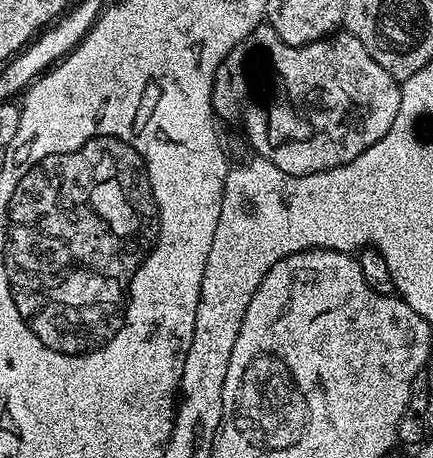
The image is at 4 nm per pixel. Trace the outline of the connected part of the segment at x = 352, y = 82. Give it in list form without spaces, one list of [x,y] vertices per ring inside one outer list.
[[[267,24],[254,28],[252,37],[247,38],[243,46],[232,49],[218,68],[212,89],[212,108],[217,119],[232,122],[236,118],[236,74],[244,70],[244,52],[247,50],[252,50],[253,72],[268,74],[260,86],[260,99],[244,110],[248,142],[259,157],[270,160],[270,164],[282,168],[282,172],[301,178],[350,164],[350,160],[362,156],[366,148],[378,144],[378,140],[390,132],[390,124],[394,124],[394,116],[398,116],[400,83],[378,64],[378,60],[374,60],[374,56],[370,56],[370,52],[366,52],[362,40],[347,32],[336,32],[305,46],[288,46]]]

